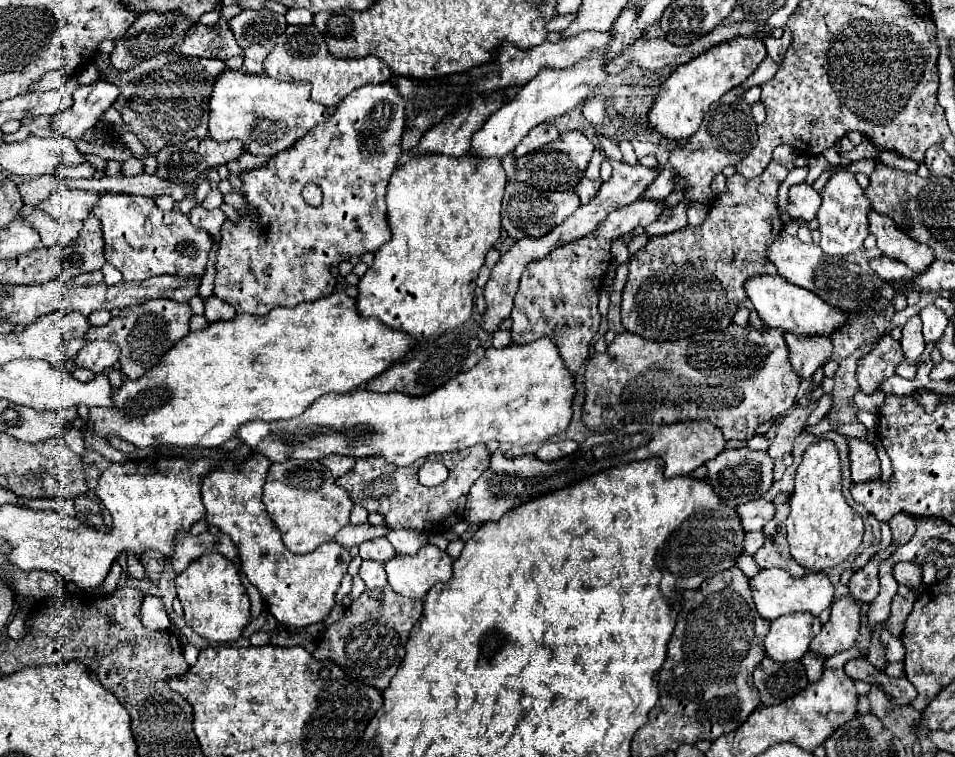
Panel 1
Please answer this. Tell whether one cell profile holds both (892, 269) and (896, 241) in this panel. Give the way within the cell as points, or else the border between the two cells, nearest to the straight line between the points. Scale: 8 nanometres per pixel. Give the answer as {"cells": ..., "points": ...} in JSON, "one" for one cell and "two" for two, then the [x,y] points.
{"cells":"two","points":[[880,254],[900,260],[907,267],[910,267],[911,271],[915,272],[915,275]]}

